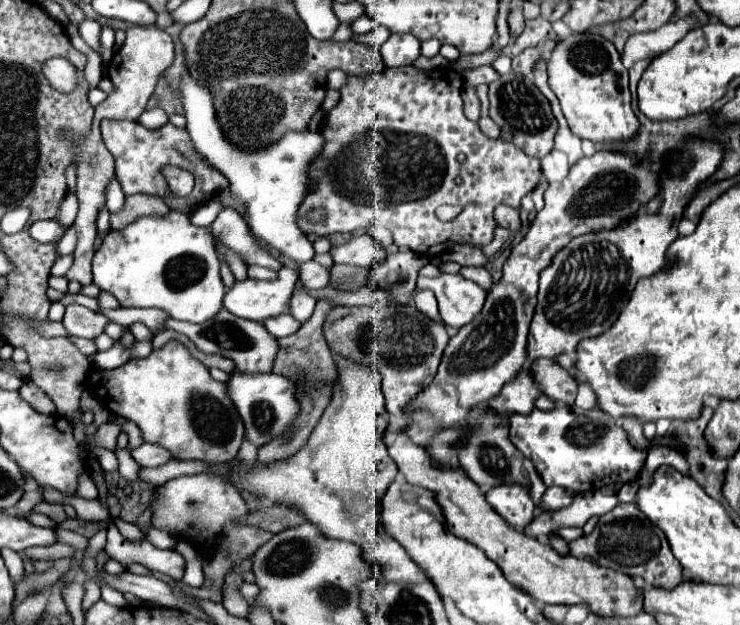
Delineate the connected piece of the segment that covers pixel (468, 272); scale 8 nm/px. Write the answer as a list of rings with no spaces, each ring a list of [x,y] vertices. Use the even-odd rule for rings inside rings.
[[[461,267],[459,273],[465,275],[465,279],[473,279],[473,281],[475,281],[479,287],[483,287],[487,293],[491,291],[493,279],[491,279],[491,273],[489,273],[485,267]]]

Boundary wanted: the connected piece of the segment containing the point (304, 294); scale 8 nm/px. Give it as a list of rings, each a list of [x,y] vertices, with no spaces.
[[[297,281],[297,283],[295,283],[293,297],[291,297],[289,313],[291,313],[297,321],[305,323],[305,321],[311,317],[313,309],[315,309],[315,297],[313,297],[305,287],[301,287],[301,283]]]

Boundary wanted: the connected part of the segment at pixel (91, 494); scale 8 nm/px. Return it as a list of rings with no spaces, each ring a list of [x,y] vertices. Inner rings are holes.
[[[84,471],[79,477],[79,487],[76,494],[82,498],[89,500],[98,497],[98,489],[86,471]]]

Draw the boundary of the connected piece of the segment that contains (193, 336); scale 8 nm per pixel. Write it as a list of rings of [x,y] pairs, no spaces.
[[[221,309],[213,319],[199,323],[199,325],[167,319],[163,327],[187,335],[197,345],[197,349],[201,349],[205,353],[219,353],[219,355],[233,359],[235,367],[245,373],[269,373],[273,367],[275,355],[277,355],[277,339],[273,335],[269,335],[269,331],[265,331],[265,327],[261,323],[235,317],[225,309]]]

